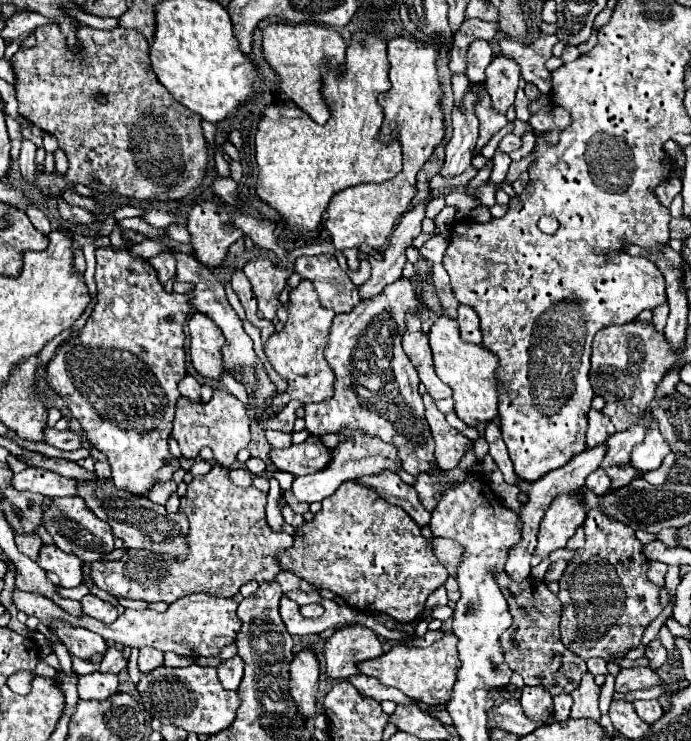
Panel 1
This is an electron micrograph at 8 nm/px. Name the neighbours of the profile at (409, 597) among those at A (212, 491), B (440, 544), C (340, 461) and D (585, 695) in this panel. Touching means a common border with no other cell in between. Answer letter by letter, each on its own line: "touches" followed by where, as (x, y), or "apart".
A: touches (283, 551)
B: touches (438, 561)
C: touches (338, 487)
D: apart

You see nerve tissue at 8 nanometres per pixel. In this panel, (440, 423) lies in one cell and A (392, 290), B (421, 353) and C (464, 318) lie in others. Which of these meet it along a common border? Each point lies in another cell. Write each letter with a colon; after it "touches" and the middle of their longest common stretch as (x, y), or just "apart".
A: touches (429, 429)
B: touches (430, 396)
C: apart

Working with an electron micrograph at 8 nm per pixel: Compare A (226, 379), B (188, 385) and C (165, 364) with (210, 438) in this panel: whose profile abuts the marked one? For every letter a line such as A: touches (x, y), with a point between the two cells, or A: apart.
A: touches (235, 396)
B: touches (189, 398)
C: touches (173, 415)

